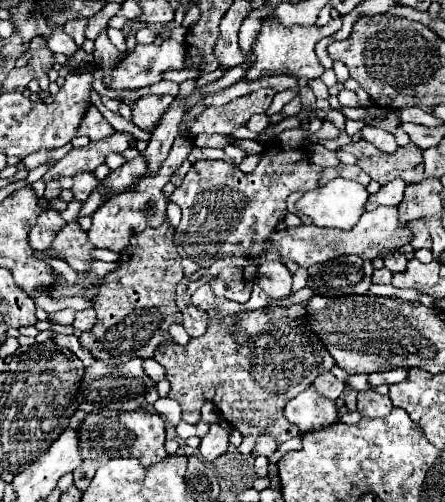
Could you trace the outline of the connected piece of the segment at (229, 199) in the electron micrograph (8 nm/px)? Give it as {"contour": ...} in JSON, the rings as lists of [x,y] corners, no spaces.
{"contour":[[[266,149],[262,155],[262,161],[252,173],[242,173],[238,167],[232,167],[224,161],[198,161],[190,167],[186,173],[180,189],[176,189],[170,197],[170,201],[178,203],[182,209],[182,221],[176,227],[174,235],[174,245],[178,249],[178,255],[182,257],[182,267],[184,275],[192,275],[198,269],[204,269],[212,265],[216,259],[224,257],[244,257],[244,255],[256,255],[262,247],[264,241],[276,231],[276,225],[280,223],[280,217],[284,221],[286,215],[286,197],[294,191],[308,191],[318,187],[322,167],[314,165],[306,151],[294,149],[294,151],[284,151],[284,149]]]}

